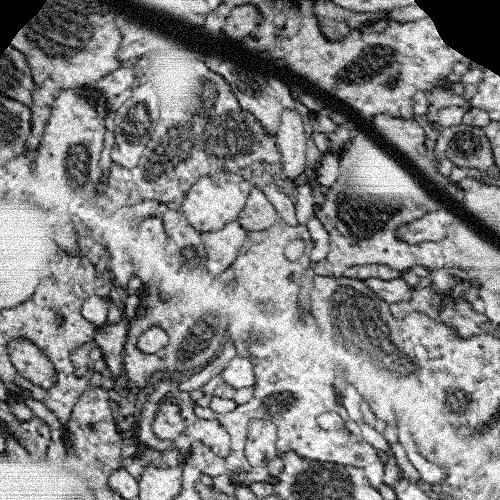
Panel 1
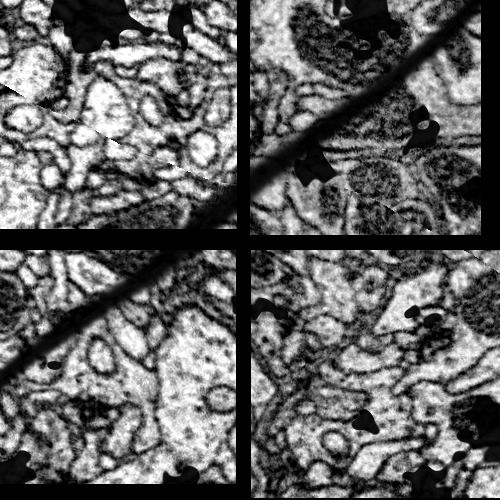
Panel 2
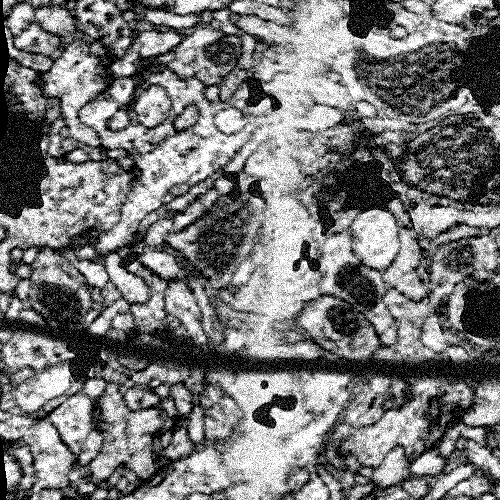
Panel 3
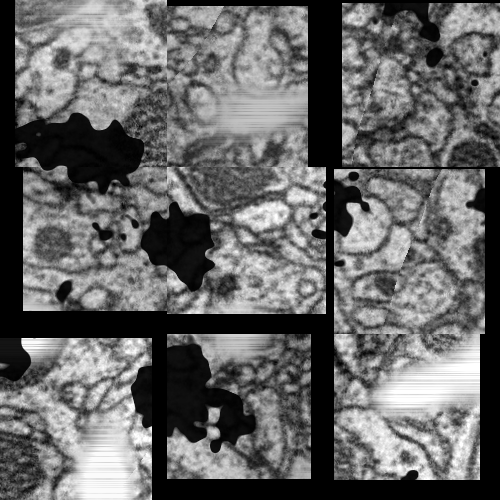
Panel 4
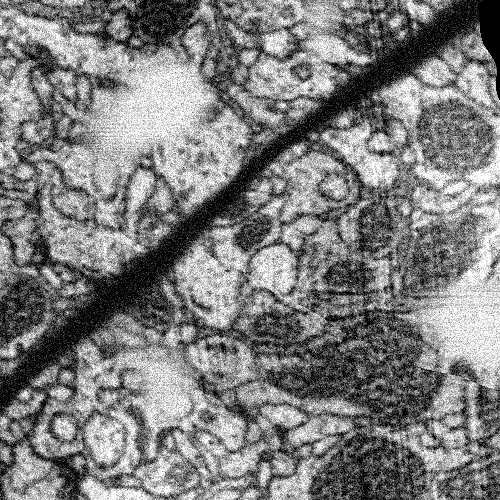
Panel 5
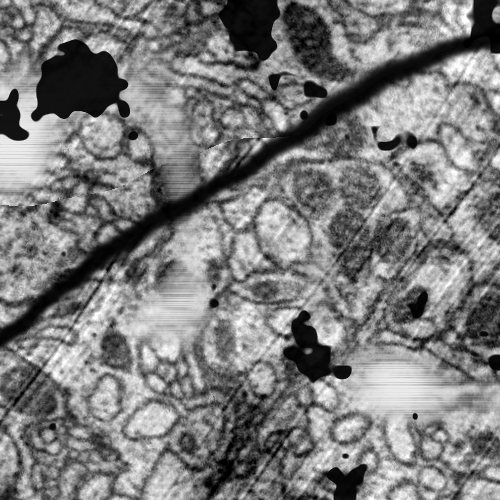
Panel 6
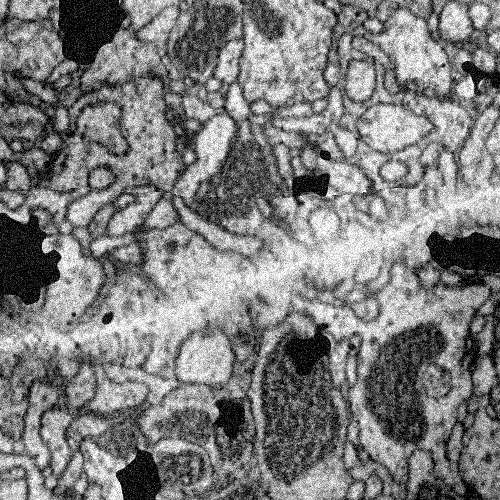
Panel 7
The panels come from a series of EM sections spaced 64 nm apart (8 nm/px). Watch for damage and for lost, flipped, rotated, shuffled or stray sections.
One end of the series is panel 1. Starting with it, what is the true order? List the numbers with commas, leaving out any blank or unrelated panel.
1, 6, 4, 7, 2, 5, 3

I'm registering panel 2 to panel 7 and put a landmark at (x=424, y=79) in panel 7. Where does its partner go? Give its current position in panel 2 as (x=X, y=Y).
(x=50, y=72)

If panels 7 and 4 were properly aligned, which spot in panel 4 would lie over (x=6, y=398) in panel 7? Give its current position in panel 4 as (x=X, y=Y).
(x=347, y=88)

